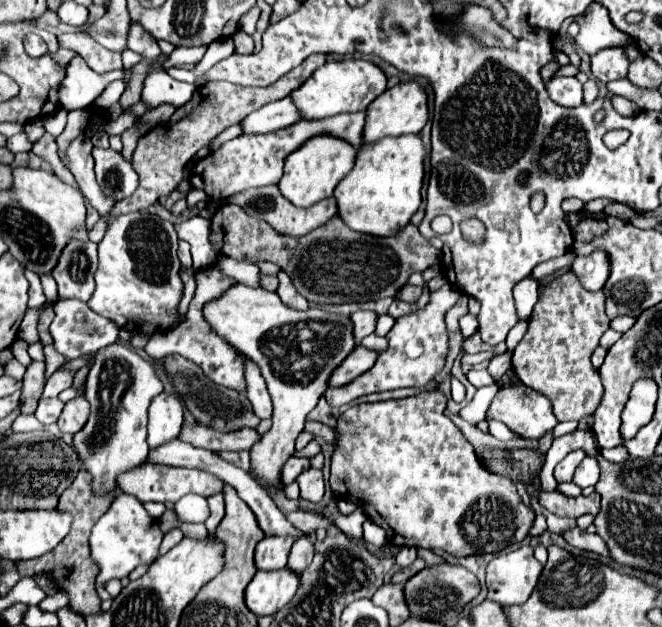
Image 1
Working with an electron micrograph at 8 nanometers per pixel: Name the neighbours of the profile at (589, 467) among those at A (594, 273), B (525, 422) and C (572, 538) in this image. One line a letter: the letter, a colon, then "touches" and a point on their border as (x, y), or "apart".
A: apart
B: apart
C: apart

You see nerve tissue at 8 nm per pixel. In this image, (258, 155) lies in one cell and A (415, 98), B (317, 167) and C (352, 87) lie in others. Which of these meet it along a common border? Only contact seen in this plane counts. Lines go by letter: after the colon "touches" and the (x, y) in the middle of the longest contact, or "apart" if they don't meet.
A: touches (364, 126)
B: touches (307, 139)
C: touches (333, 115)

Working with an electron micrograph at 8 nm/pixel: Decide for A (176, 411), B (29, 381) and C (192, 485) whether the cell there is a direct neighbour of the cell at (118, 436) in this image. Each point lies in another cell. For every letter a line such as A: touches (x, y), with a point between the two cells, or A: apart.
A: touches (147, 418)
B: apart
C: touches (126, 471)

